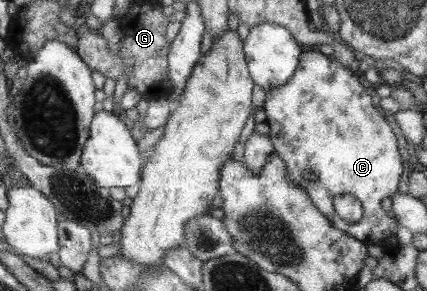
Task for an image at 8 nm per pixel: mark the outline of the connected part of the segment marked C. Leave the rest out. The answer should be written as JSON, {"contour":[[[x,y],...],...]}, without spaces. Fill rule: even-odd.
{"contour":[[[303,52],[298,58],[297,70],[284,85],[264,91],[262,110],[266,116],[264,122],[269,126],[266,135],[280,159],[287,166],[290,181],[305,189],[313,204],[324,213],[332,224],[341,232],[348,234],[355,240],[367,244],[381,244],[385,234],[395,233],[396,221],[389,218],[381,209],[379,202],[397,190],[399,178],[403,174],[401,158],[395,148],[395,134],[389,124],[375,112],[371,98],[359,84],[359,80],[341,64],[331,62],[327,56],[319,52]],[[313,174],[314,179],[303,177]],[[350,194],[359,200],[363,215],[357,222],[345,222],[335,214],[332,200],[334,196]]]}

